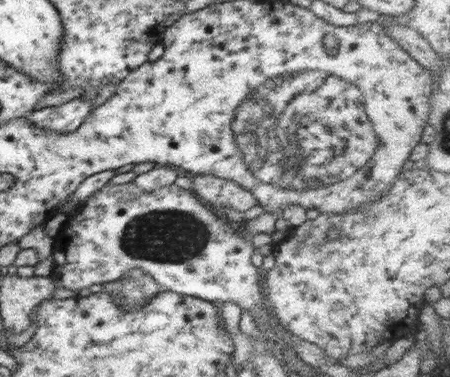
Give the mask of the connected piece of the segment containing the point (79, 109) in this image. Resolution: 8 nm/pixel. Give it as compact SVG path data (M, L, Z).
M72 99L60 106L32 110L27 120L38 128L54 132L74 132L91 113L94 100Z

